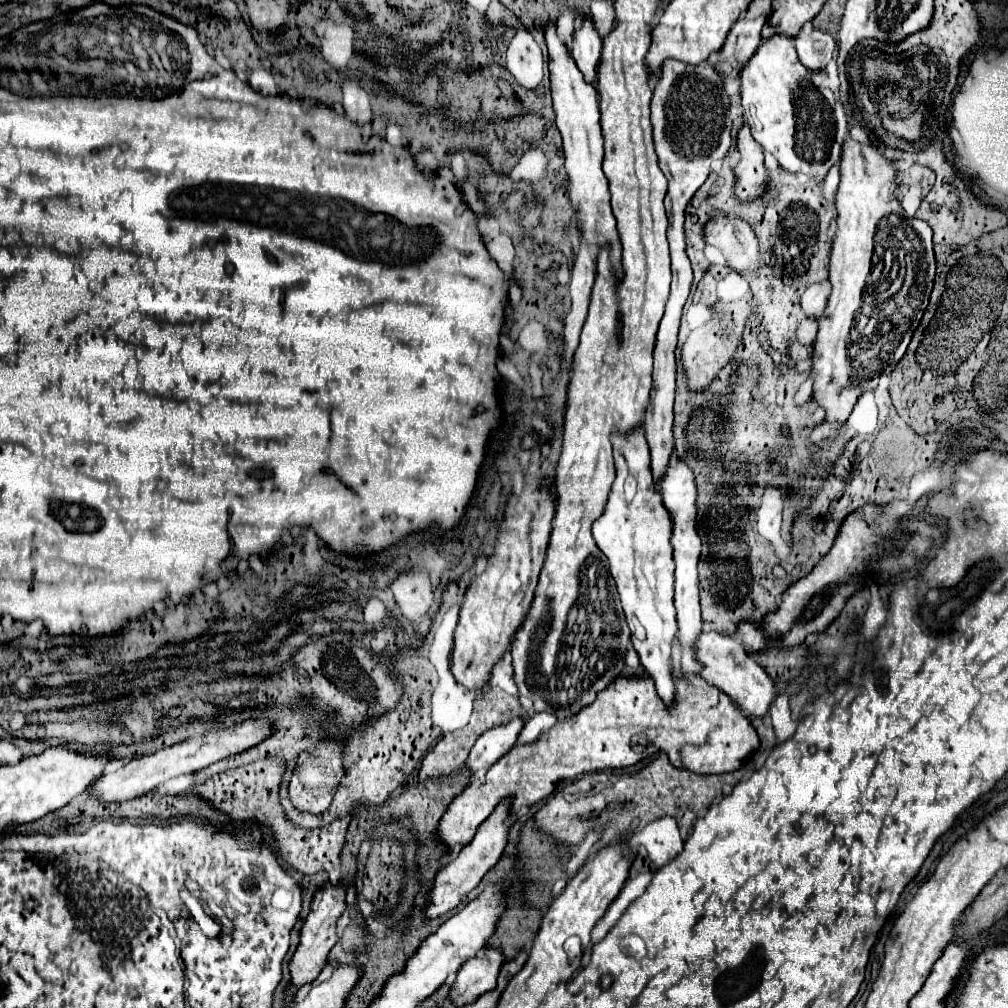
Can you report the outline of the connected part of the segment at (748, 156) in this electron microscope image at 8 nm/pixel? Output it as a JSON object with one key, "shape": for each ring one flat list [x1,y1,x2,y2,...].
{"shape":[[748,125,738,133,738,149,742,153,740,163,736,165,736,195,740,199,760,197,764,185,768,183,768,173,764,169,764,155,760,145,752,139]]}

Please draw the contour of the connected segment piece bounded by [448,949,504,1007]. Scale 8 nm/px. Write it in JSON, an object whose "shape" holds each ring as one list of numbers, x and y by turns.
{"shape":[[486,949,478,957,468,959,460,967,460,971,456,975,456,981,450,987,450,993,448,993,450,1001,456,1007,470,1005,482,993,494,989,502,963,504,963,502,955,494,949]]}

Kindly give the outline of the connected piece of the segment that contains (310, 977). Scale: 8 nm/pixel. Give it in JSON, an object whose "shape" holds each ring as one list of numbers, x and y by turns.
{"shape":[[326,883,324,887,324,893,322,893,322,899,318,903,318,907,310,909,306,921,304,921,304,927,300,931,300,945,290,961,290,973,292,973,292,989,290,989,290,997,288,1001,292,999,292,995,296,993,296,989,308,981,314,981,318,977,318,973,322,971,322,967,326,965,326,957,328,957,328,951,338,943,338,937,336,937,336,921,340,919,340,915,344,913,346,909,346,889,342,885,334,887,330,883]]}

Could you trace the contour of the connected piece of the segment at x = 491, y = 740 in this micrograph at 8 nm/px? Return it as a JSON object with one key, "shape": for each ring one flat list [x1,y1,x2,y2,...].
{"shape":[[514,719,506,725,500,725,500,727,494,727,490,731,482,733,464,763,466,769,472,775,486,771,492,763,496,763,500,757,504,757,514,747,522,727,524,727,524,721]]}

